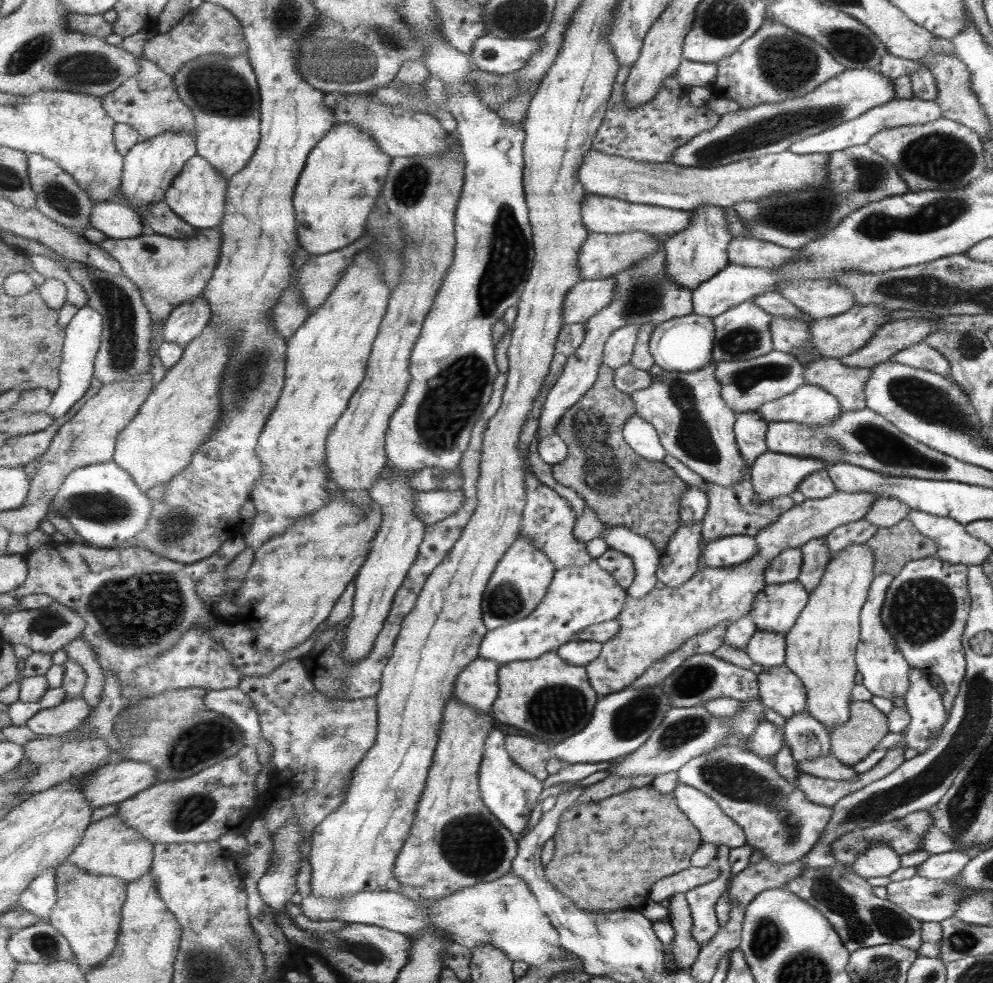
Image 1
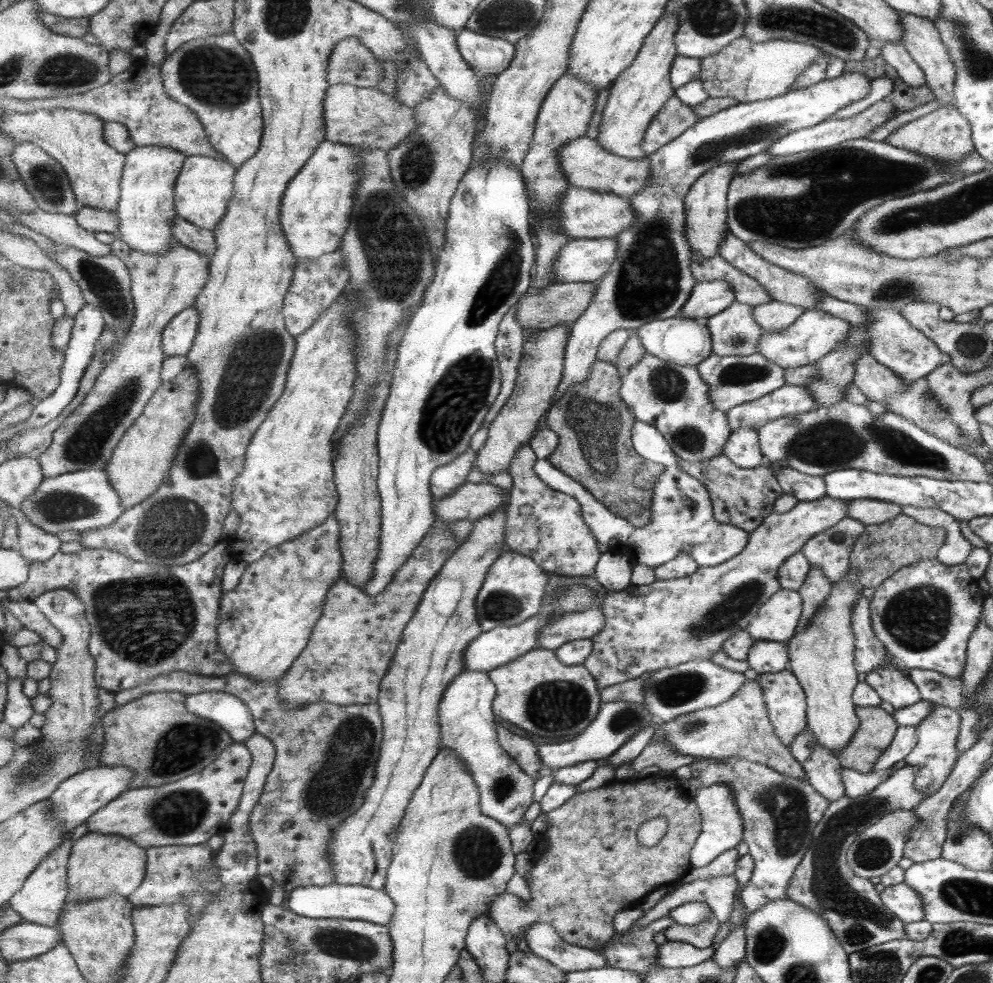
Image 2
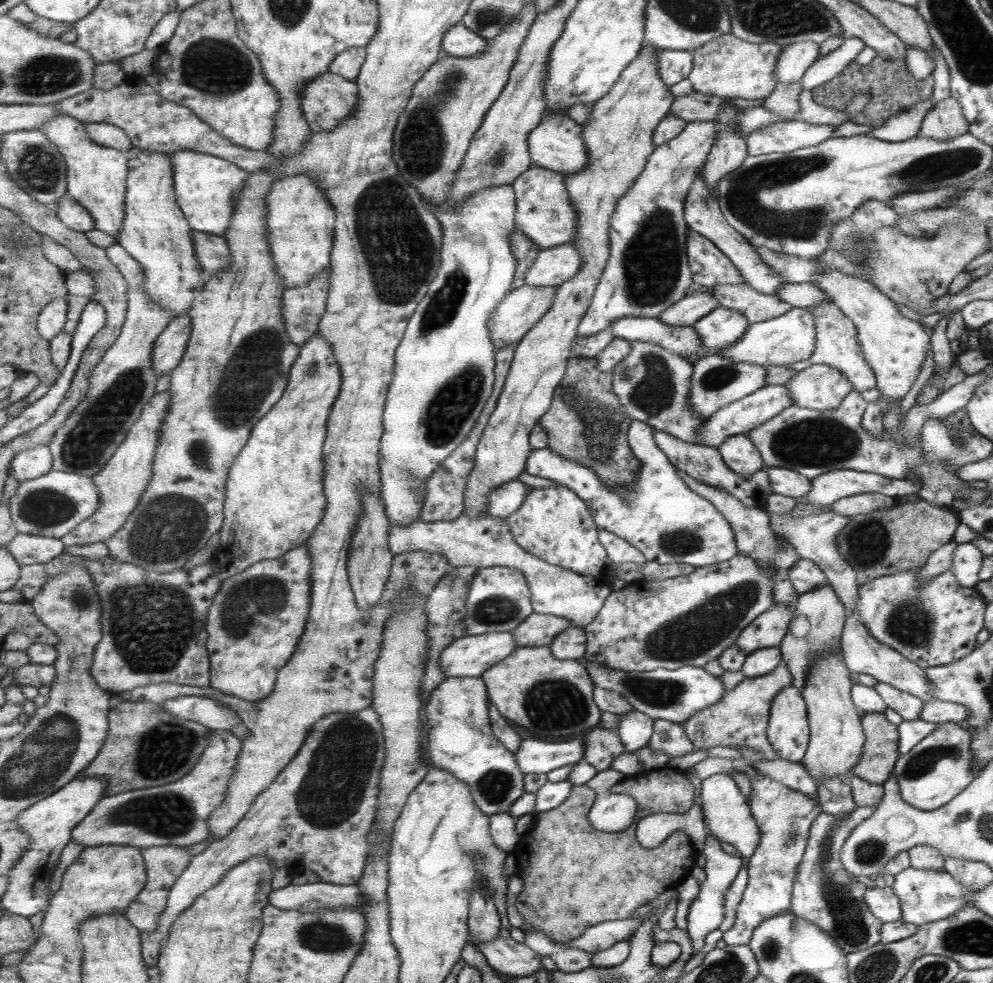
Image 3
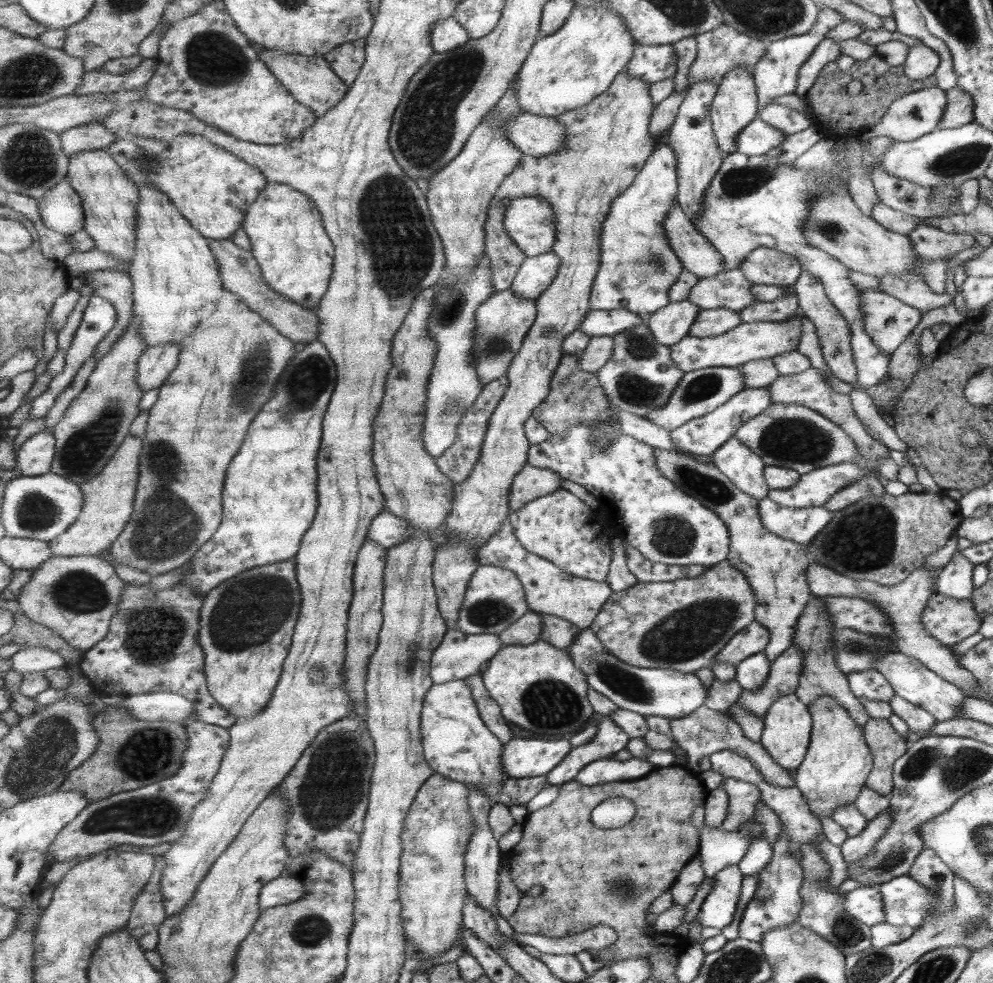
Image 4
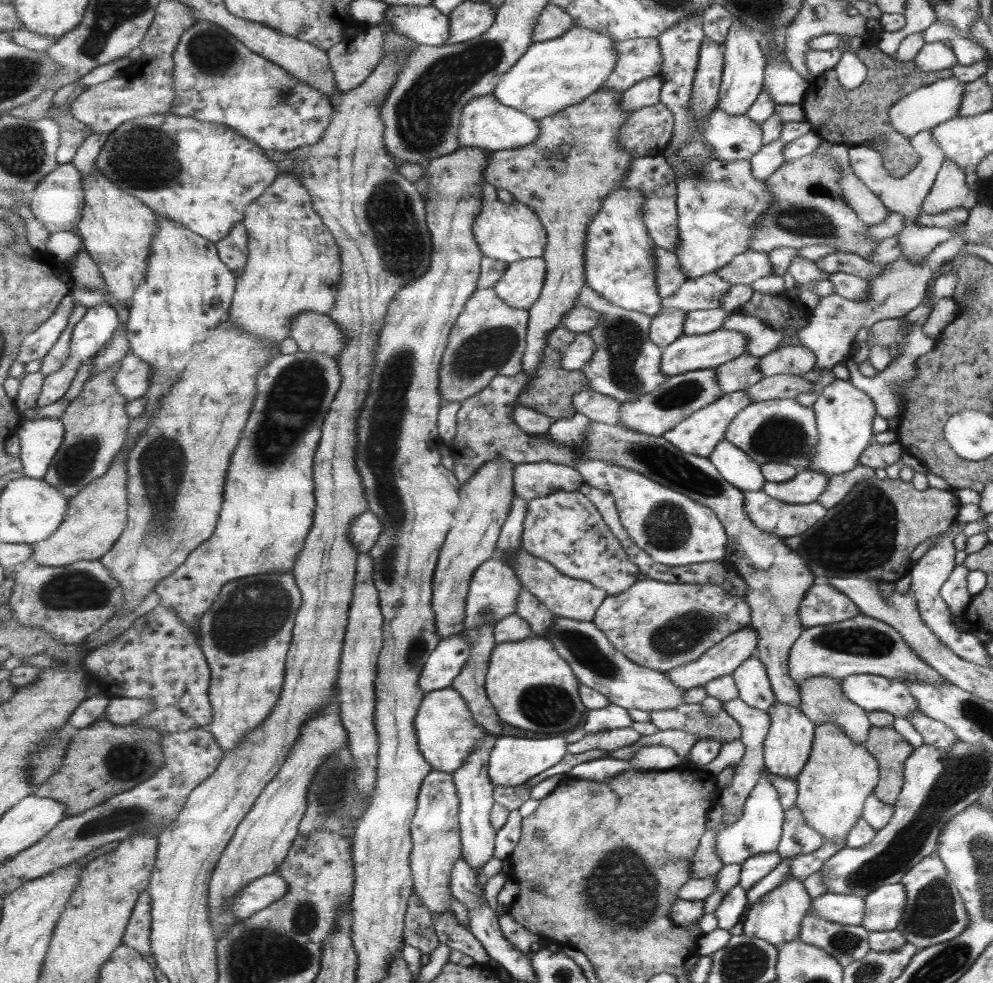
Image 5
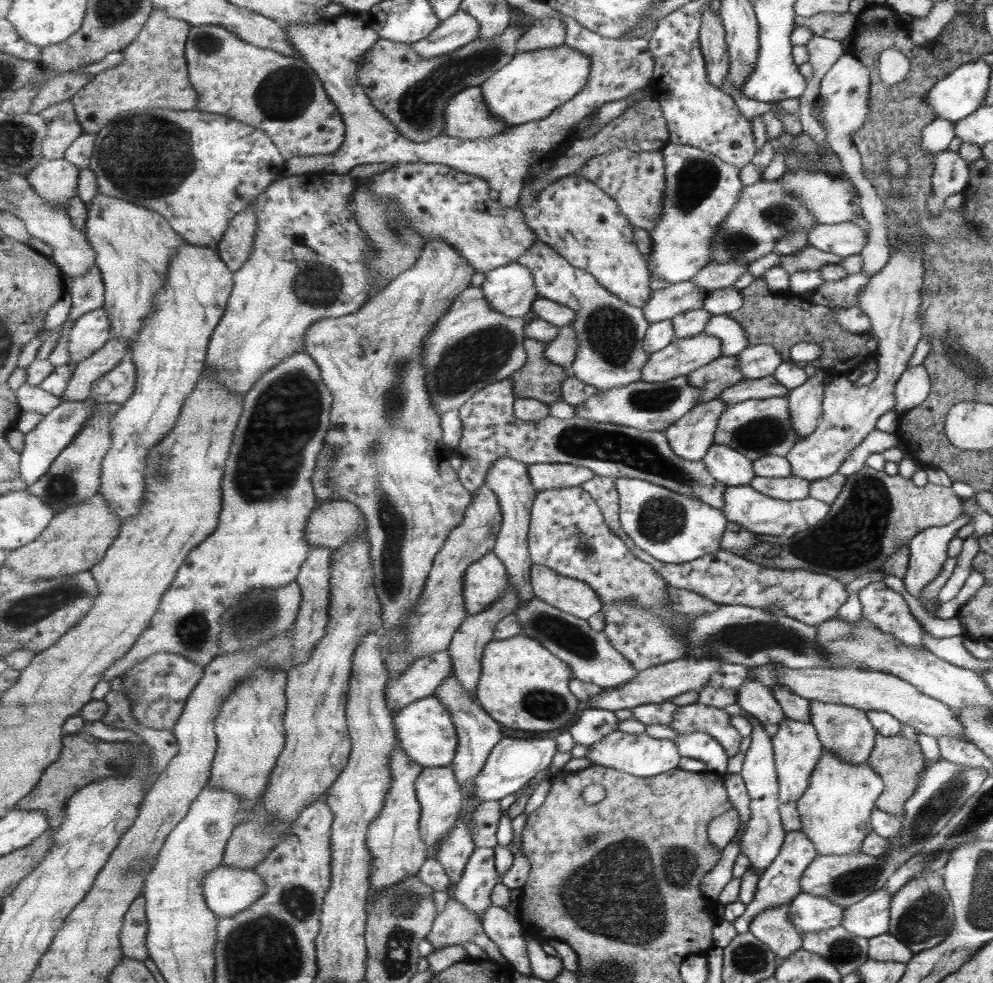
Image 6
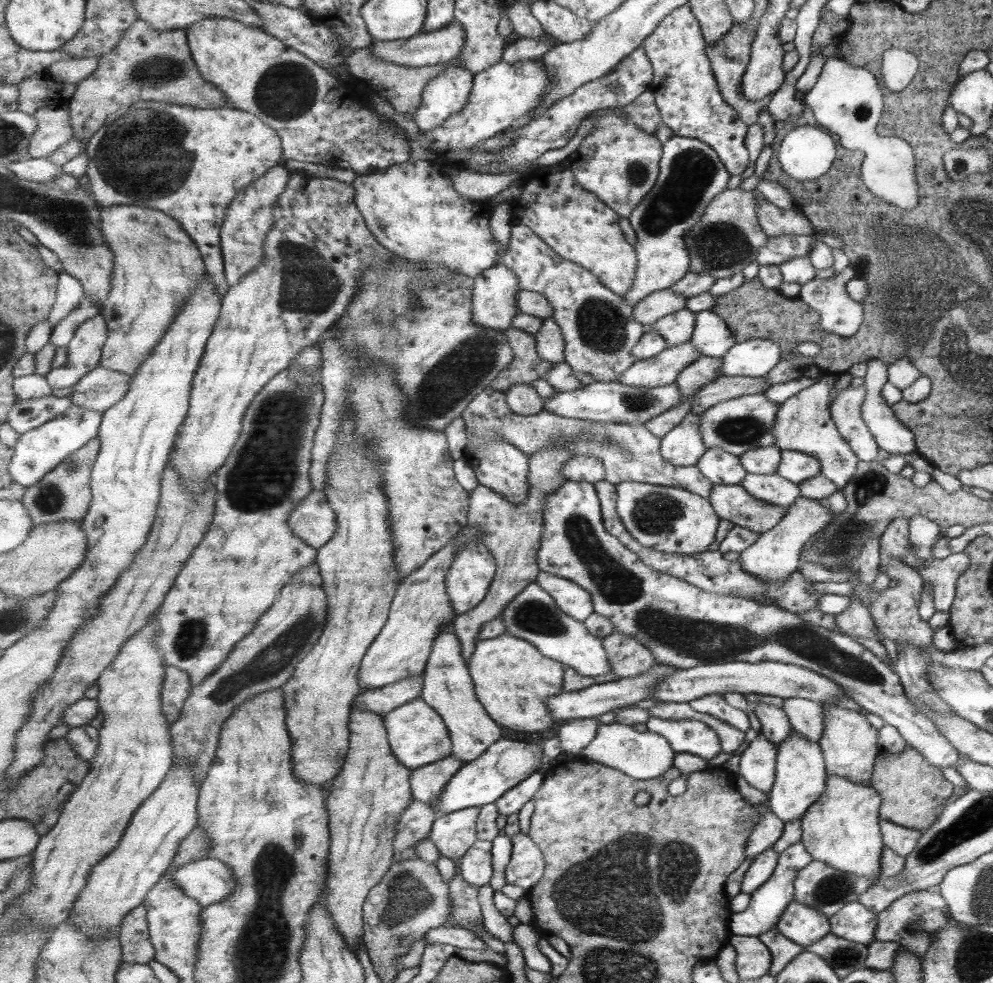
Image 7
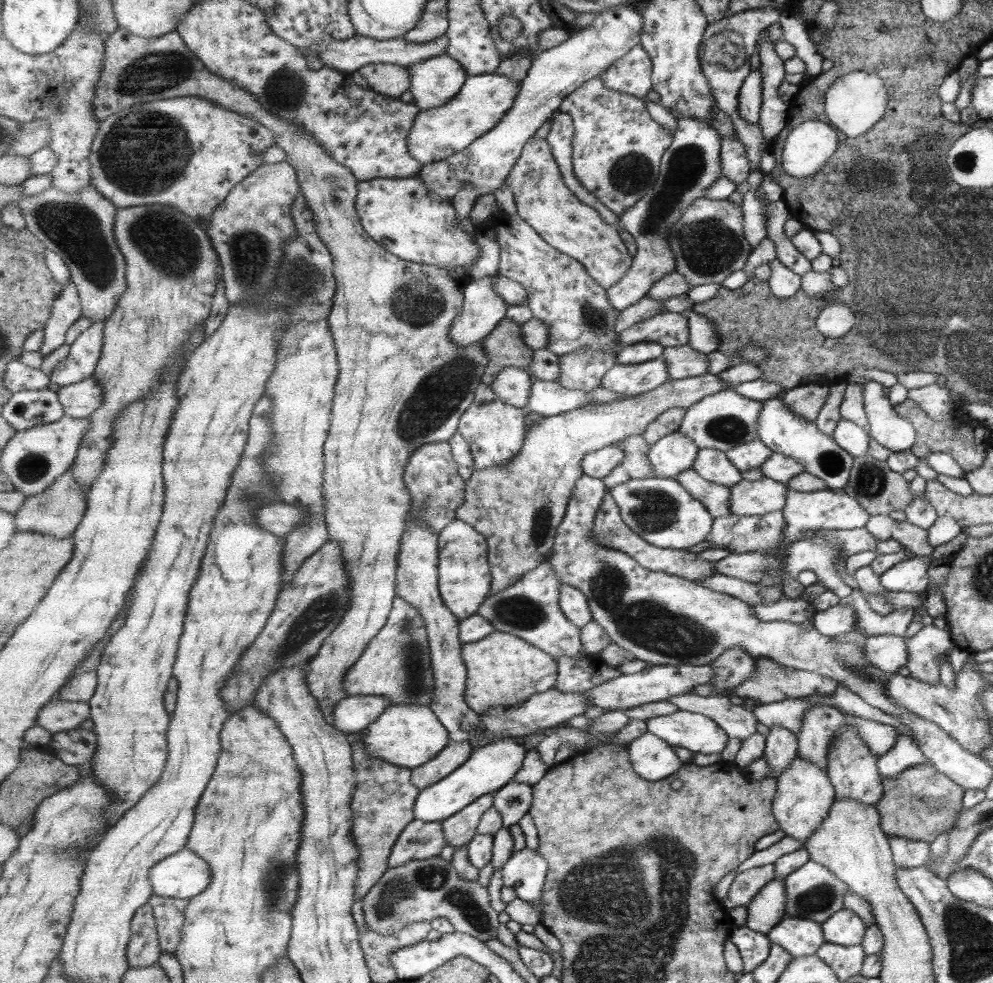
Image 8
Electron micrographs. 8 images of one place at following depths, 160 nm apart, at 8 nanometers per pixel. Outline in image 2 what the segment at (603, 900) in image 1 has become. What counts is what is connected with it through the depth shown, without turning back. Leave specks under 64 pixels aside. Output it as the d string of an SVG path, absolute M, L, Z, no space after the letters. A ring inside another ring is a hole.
M661 771L658 774L651 774L645 778L614 781L597 790L578 792L571 800L563 804L563 806L549 812L548 817L550 824L548 831L544 832L544 834L540 834L540 836L534 837L535 842L538 844L543 843L545 847L541 852L535 851L530 853L534 860L532 880L529 880L529 882L531 882L529 886L531 890L530 905L535 909L535 912L539 914L539 922L551 924L565 942L582 948L597 950L605 946L605 944L610 943L611 940L615 938L616 933L615 928L613 928L613 920L615 920L615 914L617 914L617 912L625 910L626 908L638 906L649 893L652 893L661 885L669 886L672 882L679 880L684 874L687 874L691 870L693 866L690 861L690 852L695 846L695 843L698 842L699 835L701 835L704 830L702 812L696 803L695 797L691 796L690 792L686 792L681 781L679 781L671 771ZM656 816L666 816L668 818L668 831L657 846L649 848L639 840L638 830L644 822Z

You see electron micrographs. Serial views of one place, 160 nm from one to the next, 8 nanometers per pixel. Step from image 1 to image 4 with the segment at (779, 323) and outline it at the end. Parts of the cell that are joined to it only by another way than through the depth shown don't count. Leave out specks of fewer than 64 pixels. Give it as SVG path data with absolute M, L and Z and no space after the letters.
M740 267L725 270L717 276L701 278L690 292L688 299L702 309L728 308L738 313L755 304L752 293L754 284Z

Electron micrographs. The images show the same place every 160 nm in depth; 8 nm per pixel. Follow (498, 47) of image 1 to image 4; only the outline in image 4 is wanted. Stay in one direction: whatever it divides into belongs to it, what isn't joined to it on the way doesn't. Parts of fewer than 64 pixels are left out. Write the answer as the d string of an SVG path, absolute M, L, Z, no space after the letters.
M450 17L441 19L433 25L431 38L436 52L443 53L465 46L472 36L457 20Z

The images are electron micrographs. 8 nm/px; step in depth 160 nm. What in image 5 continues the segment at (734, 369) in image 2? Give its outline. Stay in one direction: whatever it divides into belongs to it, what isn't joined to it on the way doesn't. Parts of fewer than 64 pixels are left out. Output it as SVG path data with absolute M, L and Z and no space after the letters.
M697 369L670 377L668 381L651 394L637 400L623 402L620 410L621 420L627 428L650 436L666 435L694 412L713 404L724 395L718 383L715 369Z

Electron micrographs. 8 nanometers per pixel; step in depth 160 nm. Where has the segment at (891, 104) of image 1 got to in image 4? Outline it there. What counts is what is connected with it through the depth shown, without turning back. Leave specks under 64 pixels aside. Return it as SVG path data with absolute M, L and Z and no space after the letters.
M756 118L739 133L736 152L749 156L763 155L771 148L779 146L783 139L784 134L779 129L770 127L766 121Z

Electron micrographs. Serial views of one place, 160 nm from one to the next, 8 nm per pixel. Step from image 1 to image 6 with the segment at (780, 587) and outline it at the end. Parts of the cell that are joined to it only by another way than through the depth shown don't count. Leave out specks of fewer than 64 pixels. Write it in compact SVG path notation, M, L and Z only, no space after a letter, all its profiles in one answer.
M683 657L667 664L660 664L647 670L638 671L637 678L630 680L627 684L617 688L605 688L601 694L592 698L590 702L580 702L581 711L585 709L593 710L631 710L642 704L661 704L683 694L684 692L700 691L706 684L710 684L711 677L724 665L721 659L715 657L703 657L693 659Z

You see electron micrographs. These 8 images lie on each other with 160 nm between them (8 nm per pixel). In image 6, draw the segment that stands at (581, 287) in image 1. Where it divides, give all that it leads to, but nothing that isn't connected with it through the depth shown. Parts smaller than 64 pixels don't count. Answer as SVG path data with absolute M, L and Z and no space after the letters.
M478 285L460 294L451 310L437 323L426 338L424 365L427 390L441 416L458 411L476 392L511 377L526 363L526 323L496 311Z

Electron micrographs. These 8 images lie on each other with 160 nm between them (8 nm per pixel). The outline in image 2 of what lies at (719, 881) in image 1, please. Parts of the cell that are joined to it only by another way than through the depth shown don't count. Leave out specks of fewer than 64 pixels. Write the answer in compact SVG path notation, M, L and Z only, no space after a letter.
M713 916L695 926L675 924L665 930L665 935L667 935L668 941L685 942L695 946L695 948L704 949L714 946L717 932L721 926L718 918Z

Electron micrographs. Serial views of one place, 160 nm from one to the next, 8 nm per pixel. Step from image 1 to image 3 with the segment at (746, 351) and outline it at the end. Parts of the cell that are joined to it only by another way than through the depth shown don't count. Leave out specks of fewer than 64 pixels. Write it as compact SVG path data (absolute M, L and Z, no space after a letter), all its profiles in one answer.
M717 307L694 324L702 344L709 348L729 348L739 342L750 327L750 320L738 310Z

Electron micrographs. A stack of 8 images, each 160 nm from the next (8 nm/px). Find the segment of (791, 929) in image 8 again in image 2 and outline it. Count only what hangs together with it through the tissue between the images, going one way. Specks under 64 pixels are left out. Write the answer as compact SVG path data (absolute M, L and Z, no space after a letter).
M903 881L884 887L878 895L887 912L897 917L897 920L901 920L903 924L923 920L920 896Z

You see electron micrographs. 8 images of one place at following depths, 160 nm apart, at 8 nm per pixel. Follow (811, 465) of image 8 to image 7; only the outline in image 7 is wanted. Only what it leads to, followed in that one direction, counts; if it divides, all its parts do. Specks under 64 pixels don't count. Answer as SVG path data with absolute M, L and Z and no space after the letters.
M822 376L816 384L801 389L782 402L775 412L771 435L774 445L781 451L793 450L793 452L803 452L814 457L819 462L819 475L827 478L833 486L840 489L851 478L859 461L847 446L847 442L837 433L830 417L829 386L830 381L835 379L836 377Z

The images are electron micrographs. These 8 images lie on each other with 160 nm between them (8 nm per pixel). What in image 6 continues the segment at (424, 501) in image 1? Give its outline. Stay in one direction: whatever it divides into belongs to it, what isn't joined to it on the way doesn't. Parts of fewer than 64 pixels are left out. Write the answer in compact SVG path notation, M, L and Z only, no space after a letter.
M562 463L533 464L529 465L529 471L538 494L543 490L579 486L597 476L589 468Z

